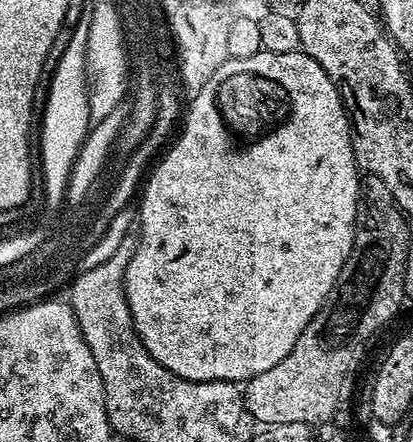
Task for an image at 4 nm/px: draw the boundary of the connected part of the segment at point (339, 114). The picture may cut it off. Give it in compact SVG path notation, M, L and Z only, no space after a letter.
M260 50L254 57L228 58L214 73L214 77L206 81L206 85L195 88L193 95L196 96L189 107L187 104L182 126L174 142L159 156L160 164L156 163L151 168L143 184L142 194L138 199L140 231L138 230L134 257L130 257L130 265L126 265L124 292L134 329L154 361L170 369L170 373L190 381L226 381L239 384L252 379L258 373L266 373L266 369L271 369L273 365L278 365L278 361L282 361L282 357L286 357L286 353L294 349L294 341L302 337L302 329L310 325L318 309L322 309L330 289L334 289L338 273L342 273L342 265L346 265L350 257L352 242L356 236L356 201L360 197L362 175L356 166L352 148L352 125L338 89L334 81L326 77L322 65L318 65L318 61L314 61L301 50L294 53Z

